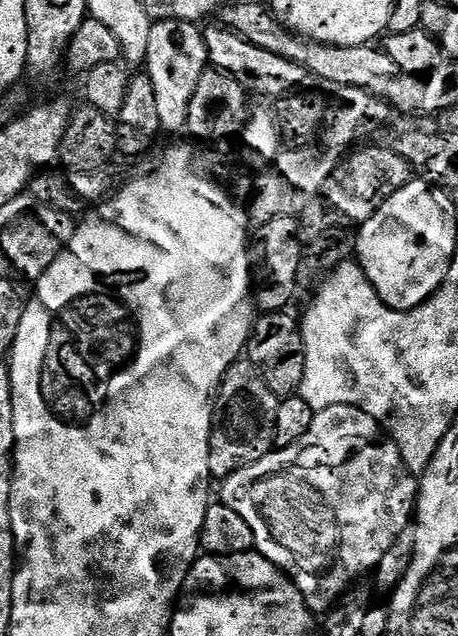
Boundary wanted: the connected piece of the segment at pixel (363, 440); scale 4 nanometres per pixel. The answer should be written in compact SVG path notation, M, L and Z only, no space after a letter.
M332 405L315 414L312 429L308 429L308 433L304 433L304 437L300 437L286 447L278 447L270 451L260 461L256 461L221 480L220 501L224 505L228 505L228 509L240 513L240 517L244 517L244 521L248 521L254 534L254 546L258 554L264 556L268 561L272 561L298 586L298 592L302 594L304 601L310 606L310 610L315 613L325 613L342 598L347 588L361 580L358 578L365 571L366 574L373 572L374 568L378 566L380 557L384 557L384 553L388 553L392 541L396 541L396 537L400 537L400 533L404 533L404 529L411 526L416 515L418 485L419 480L411 475L409 469L404 465L404 457L400 457L400 449L390 440L389 435L382 430L382 426L375 419L368 417L368 413L364 413L352 405Z

